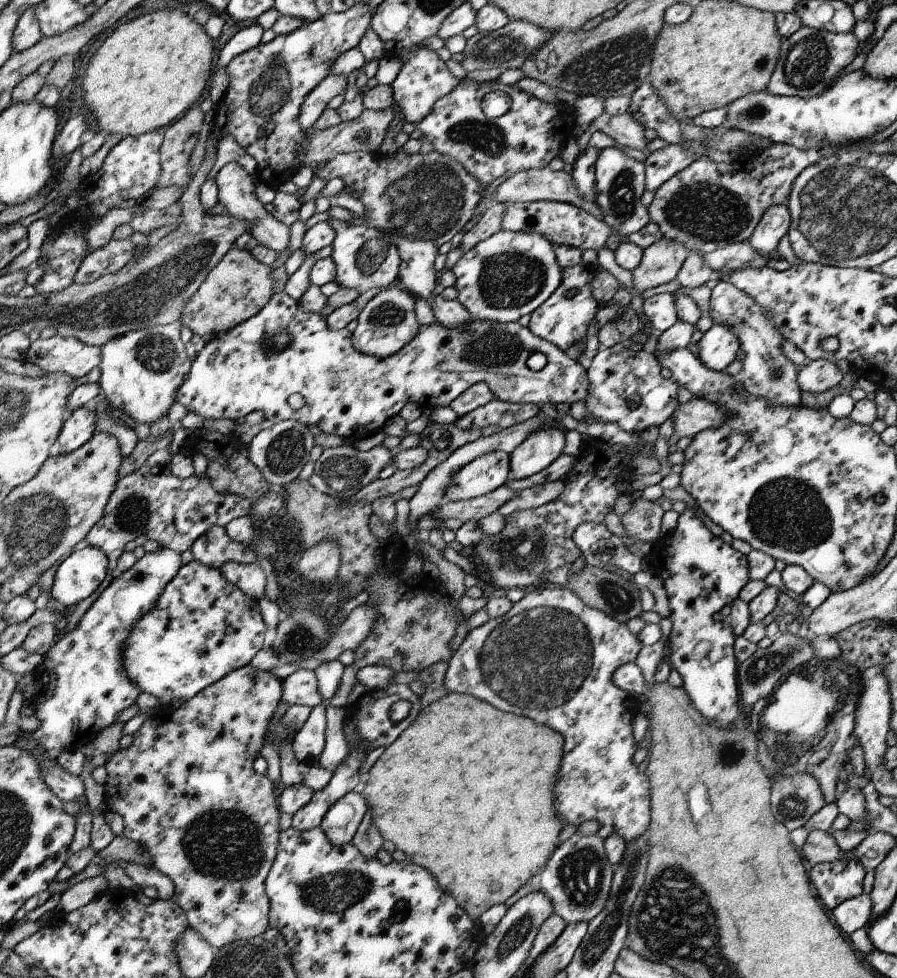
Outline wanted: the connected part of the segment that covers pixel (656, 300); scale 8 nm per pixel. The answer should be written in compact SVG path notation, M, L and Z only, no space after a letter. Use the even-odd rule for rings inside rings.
M660 293L647 298L643 303L643 310L652 323L653 330L658 329L660 332L668 330L679 320L672 293Z

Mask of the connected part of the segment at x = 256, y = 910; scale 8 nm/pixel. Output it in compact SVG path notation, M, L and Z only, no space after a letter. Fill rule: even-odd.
M250 663L228 673L206 689L196 693L194 698L182 703L172 715L158 716L155 711L133 734L133 742L126 749L118 749L105 763L107 770L108 795L105 798L108 811L118 812L124 821L123 835L137 842L151 857L151 866L167 876L174 887L173 901L184 910L192 929L202 935L215 950L232 944L234 941L247 941L262 937L270 925L270 899L266 894L265 880L270 875L278 846L278 802L274 796L274 786L268 776L255 770L254 760L259 756L269 722L278 707L282 696L281 680L270 671L256 670ZM113 793L117 794L114 797Z

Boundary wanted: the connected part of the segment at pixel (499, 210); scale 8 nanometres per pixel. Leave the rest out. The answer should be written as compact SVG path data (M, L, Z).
M494 202L481 216L478 223L466 234L463 235L458 250L468 252L480 241L490 238L494 233L501 230L501 220L505 211L505 204Z

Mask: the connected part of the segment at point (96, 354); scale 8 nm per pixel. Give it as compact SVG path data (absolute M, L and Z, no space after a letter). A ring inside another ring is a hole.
M56 334L49 339L39 338L32 342L26 358L48 373L63 372L78 379L99 366L101 347L86 344L76 337Z

